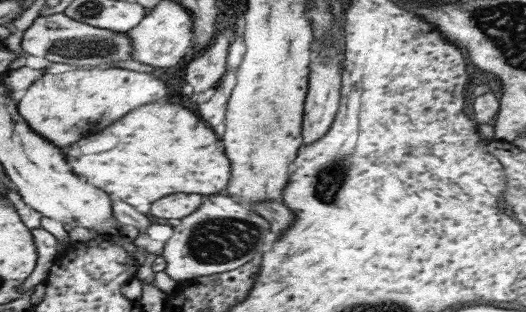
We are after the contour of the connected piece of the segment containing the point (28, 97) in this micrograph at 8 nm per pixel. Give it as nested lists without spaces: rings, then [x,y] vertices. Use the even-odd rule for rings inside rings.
[[[105,65],[80,67],[62,74],[44,73],[23,92],[16,103],[16,110],[28,128],[50,140],[54,146],[68,146],[94,134],[104,126],[118,120],[128,110],[158,100],[166,94],[164,84],[144,72],[132,72],[120,67]]]

